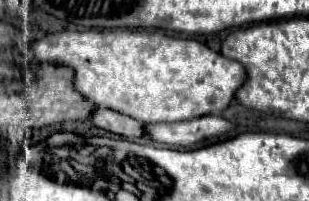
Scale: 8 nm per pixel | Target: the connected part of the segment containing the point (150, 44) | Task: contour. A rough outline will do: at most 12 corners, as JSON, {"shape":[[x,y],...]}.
{"shape":[[152,29],[28,47],[142,123],[220,113],[244,67]]}

